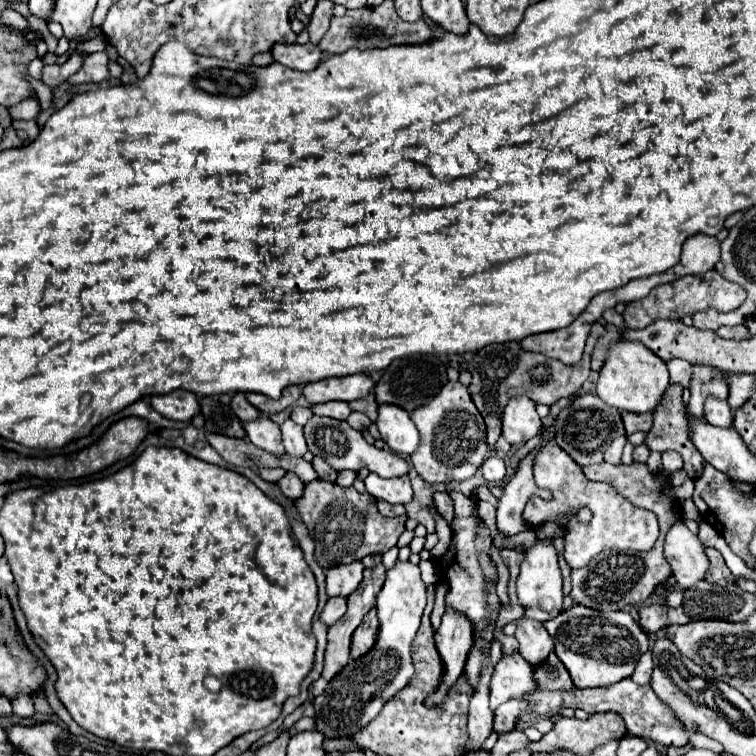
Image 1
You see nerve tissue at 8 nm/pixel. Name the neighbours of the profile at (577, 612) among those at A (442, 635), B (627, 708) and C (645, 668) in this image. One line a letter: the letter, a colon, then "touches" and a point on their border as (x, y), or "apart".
A: apart
B: touches (603, 686)
C: touches (637, 661)

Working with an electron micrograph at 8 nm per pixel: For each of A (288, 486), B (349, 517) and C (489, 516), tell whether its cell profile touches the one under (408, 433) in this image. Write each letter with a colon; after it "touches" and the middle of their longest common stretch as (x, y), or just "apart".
A: apart
B: apart
C: apart

